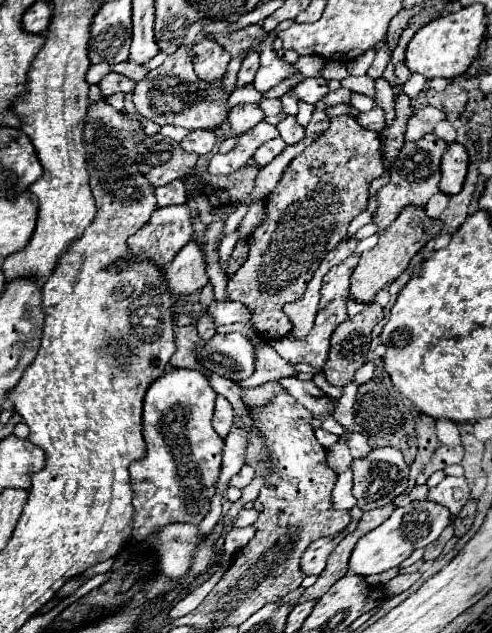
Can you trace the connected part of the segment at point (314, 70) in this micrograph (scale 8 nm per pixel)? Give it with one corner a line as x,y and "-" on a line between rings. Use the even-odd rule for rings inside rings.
299,56
299,60
295,62
297,70
303,76
319,76
323,70
323,64
325,60
321,56

